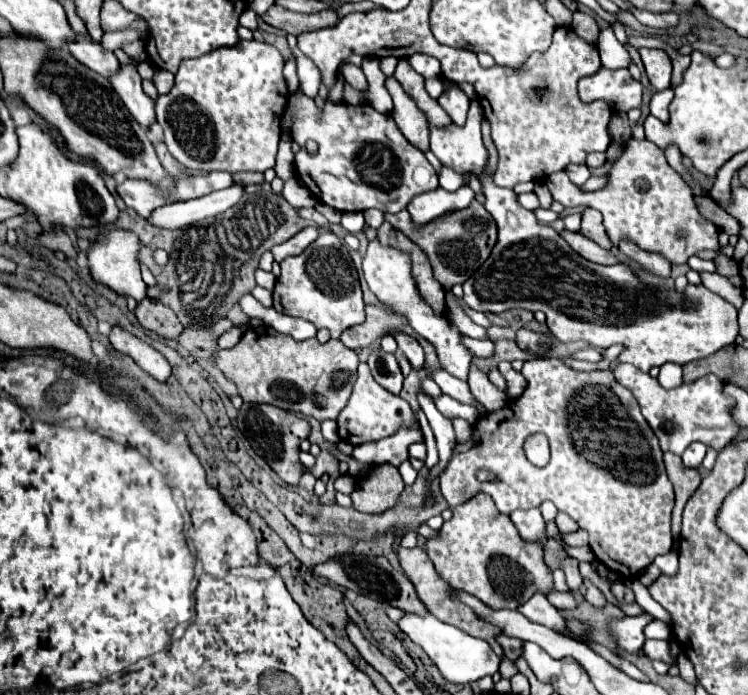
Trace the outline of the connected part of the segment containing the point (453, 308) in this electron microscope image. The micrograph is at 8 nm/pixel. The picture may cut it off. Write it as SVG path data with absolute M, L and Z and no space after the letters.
M447 296L447 310L445 310L445 312L447 312L449 320L451 320L463 334L467 334L467 336L471 336L471 338L479 338L479 340L483 340L483 338L489 340L487 328L477 326L477 324L459 308L459 304L455 304L455 302L451 300L451 296Z

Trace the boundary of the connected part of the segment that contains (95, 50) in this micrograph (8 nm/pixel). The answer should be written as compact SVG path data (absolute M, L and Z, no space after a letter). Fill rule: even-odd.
M77 36L75 42L69 42L69 52L83 66L87 66L89 70L93 70L105 78L111 78L113 74L117 74L117 70L121 70L117 56L113 52L103 50L101 44L93 42L89 36Z

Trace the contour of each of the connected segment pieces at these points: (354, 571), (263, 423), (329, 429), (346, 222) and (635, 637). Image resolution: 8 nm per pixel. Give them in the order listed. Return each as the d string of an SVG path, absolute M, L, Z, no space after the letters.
M341 556L335 560L329 560L325 564L319 564L313 570L317 576L335 582L339 586L345 586L349 590L355 590L359 594L365 594L373 600L381 600L381 602L391 602L391 606L401 608L403 612L411 612L411 614L429 614L429 610L425 610L423 602L417 598L417 590L415 586L407 580L405 574L397 572L387 558L383 556Z
M243 404L239 408L237 422L239 422L239 430L249 440L255 454L265 458L265 462L271 466L271 470L285 484L297 486L303 476L303 464L299 460L299 452L301 452L299 444L303 440L307 440L307 436L311 432L311 426L307 424L307 420L297 418L295 414L281 410L277 406L271 406L271 404Z
M335 420L321 422L321 432L323 432L323 436L325 436L327 442L331 442L331 444L339 442L339 438L337 438L337 422Z
M343 212L343 220L341 220L341 226L345 230L349 230L351 234L363 230L365 226L365 218L363 218L363 212Z
M641 614L641 616L623 616L623 618L611 618L609 620L609 632L617 642L617 648L625 654L633 654L637 652L643 642L643 628L647 622L651 622L653 618L649 614Z

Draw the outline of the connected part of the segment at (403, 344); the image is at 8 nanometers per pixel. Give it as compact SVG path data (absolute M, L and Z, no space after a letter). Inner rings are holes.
M397 332L397 334L393 334L393 336L395 336L397 344L399 344L399 350L401 350L401 352L405 354L405 358L411 362L411 366L413 366L415 370L423 368L423 364L425 364L425 354L423 354L421 344L419 344L413 336L403 334L403 332Z

